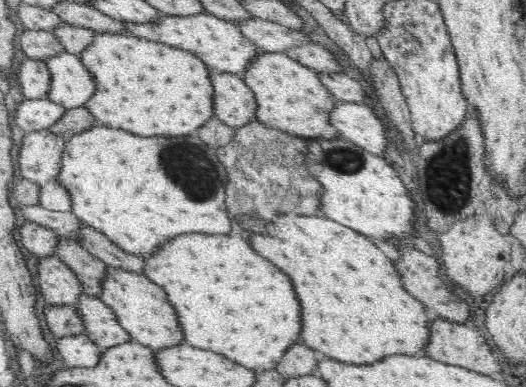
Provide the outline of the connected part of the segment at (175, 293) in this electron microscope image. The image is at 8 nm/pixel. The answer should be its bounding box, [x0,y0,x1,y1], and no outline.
[143,234,301,371]

